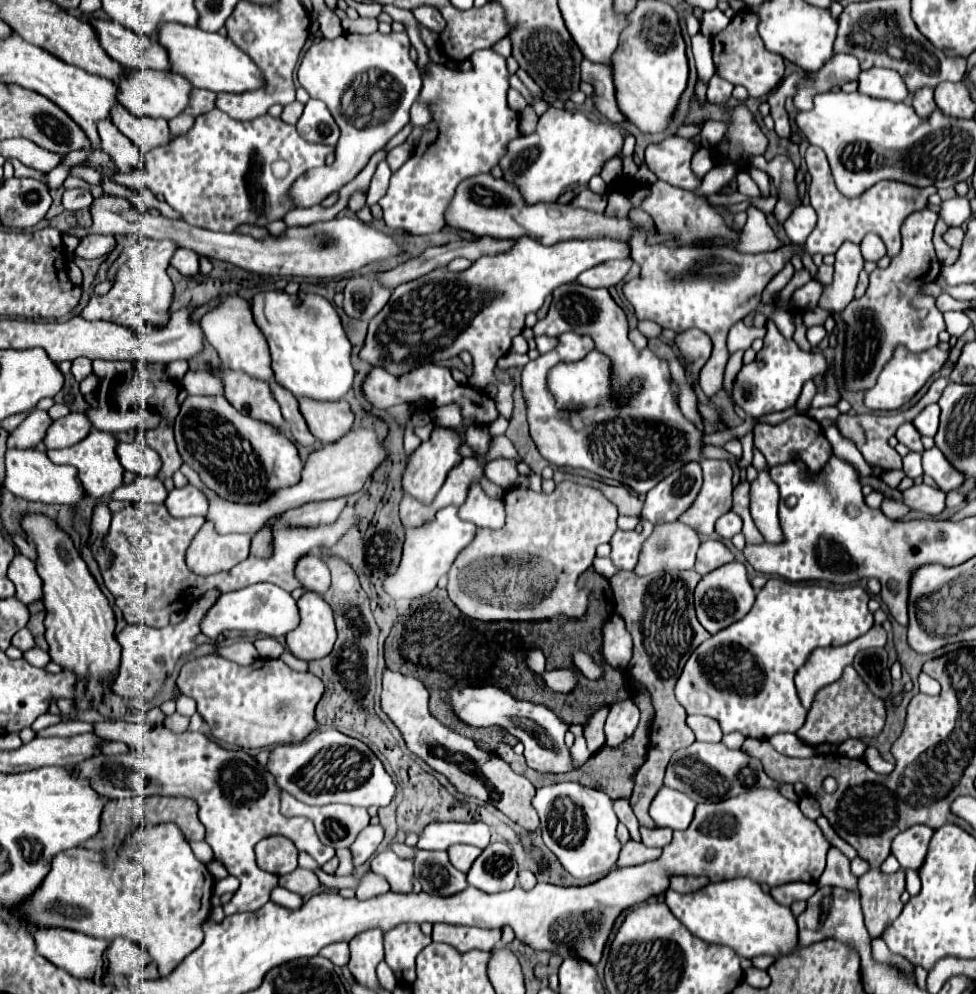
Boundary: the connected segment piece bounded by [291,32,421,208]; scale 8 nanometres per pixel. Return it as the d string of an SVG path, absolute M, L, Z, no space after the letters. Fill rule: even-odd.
M373 32L367 36L343 34L335 40L323 38L319 42L313 42L313 46L305 52L299 66L299 82L309 92L311 98L319 98L329 106L335 122L341 128L341 140L337 142L337 158L333 164L325 168L313 168L293 184L291 192L299 208L321 204L329 194L341 190L365 168L369 158L377 150L381 150L409 122L409 110L421 90L421 72L417 64L409 58L409 50L411 40L407 32L391 32L391 34Z

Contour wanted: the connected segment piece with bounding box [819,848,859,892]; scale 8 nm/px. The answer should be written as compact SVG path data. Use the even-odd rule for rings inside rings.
M831 848L827 854L827 868L819 878L819 886L839 886L845 890L857 892L857 876L851 874L851 862L837 848Z

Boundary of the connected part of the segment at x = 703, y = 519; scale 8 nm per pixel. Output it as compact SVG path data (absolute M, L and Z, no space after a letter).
M703 460L703 488L693 506L679 518L699 534L711 536L719 516L731 510L731 466L723 460Z

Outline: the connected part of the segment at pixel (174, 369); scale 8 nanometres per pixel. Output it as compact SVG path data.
M176 360L165 366L165 374L167 374L167 378L173 380L175 384L179 384L179 386L183 386L183 376L185 376L185 372L188 370L188 362L184 360Z

